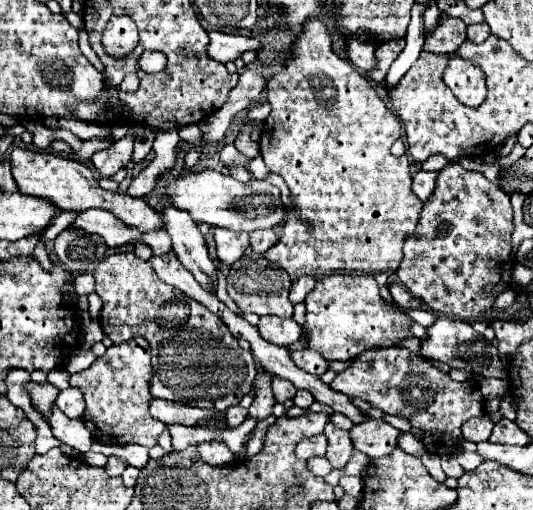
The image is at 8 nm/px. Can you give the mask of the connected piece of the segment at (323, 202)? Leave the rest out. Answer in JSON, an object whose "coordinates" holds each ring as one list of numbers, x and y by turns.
{"coordinates":[[314,19,308,21,304,25,302,35,294,41,292,45,292,57,286,61,286,67,282,69,282,73,278,73,278,79,270,81,270,87,266,87,268,91,268,103,272,105,272,111,268,115,268,119,262,125,262,137,260,137,260,153,264,163,268,165,270,171,278,173,288,189,290,189,290,199,292,205,286,207,286,217,284,217,284,227,282,227,282,237,280,241,270,247,264,257,276,265,280,265,282,269,286,269,286,273,290,275,290,281,298,281,302,275,310,275,320,279,322,275,330,275,336,271,360,271,360,273,386,273,386,275,394,275,400,259,402,259,402,239,410,233,414,233,418,217,420,217,420,209,422,209,422,201,410,191,410,183,412,183,412,173,410,173,410,161,408,157,394,157,390,153,390,147,396,139,400,139,400,121,394,115,394,111,390,111,386,107,386,101,382,97,382,93,378,91,378,87,374,83,370,83,370,79,360,73,354,65,346,63,344,59,340,59,334,51,332,51,332,41,328,35,328,29,324,25,322,19]]}

